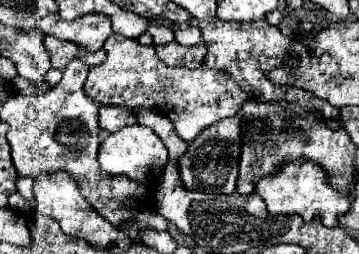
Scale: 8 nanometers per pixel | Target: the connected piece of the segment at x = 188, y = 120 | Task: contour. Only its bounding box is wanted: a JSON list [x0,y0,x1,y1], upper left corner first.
[86,35,246,143]

